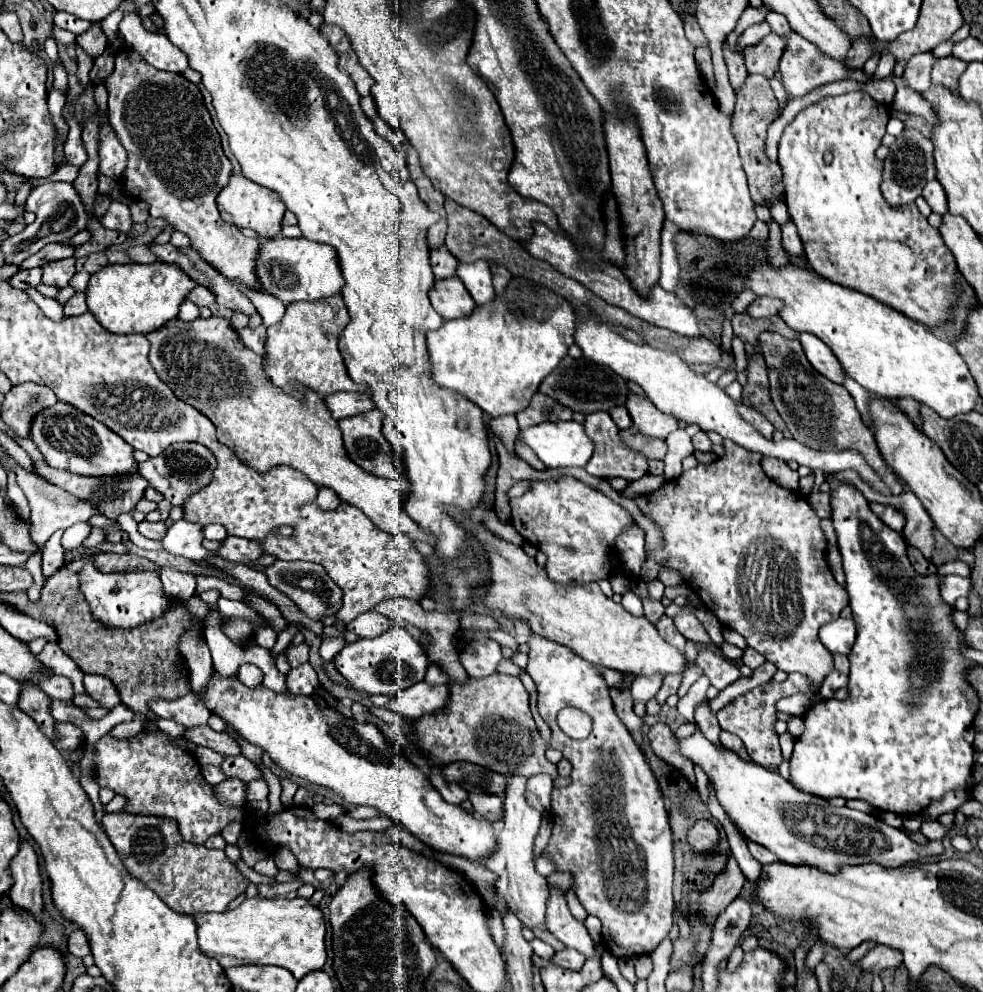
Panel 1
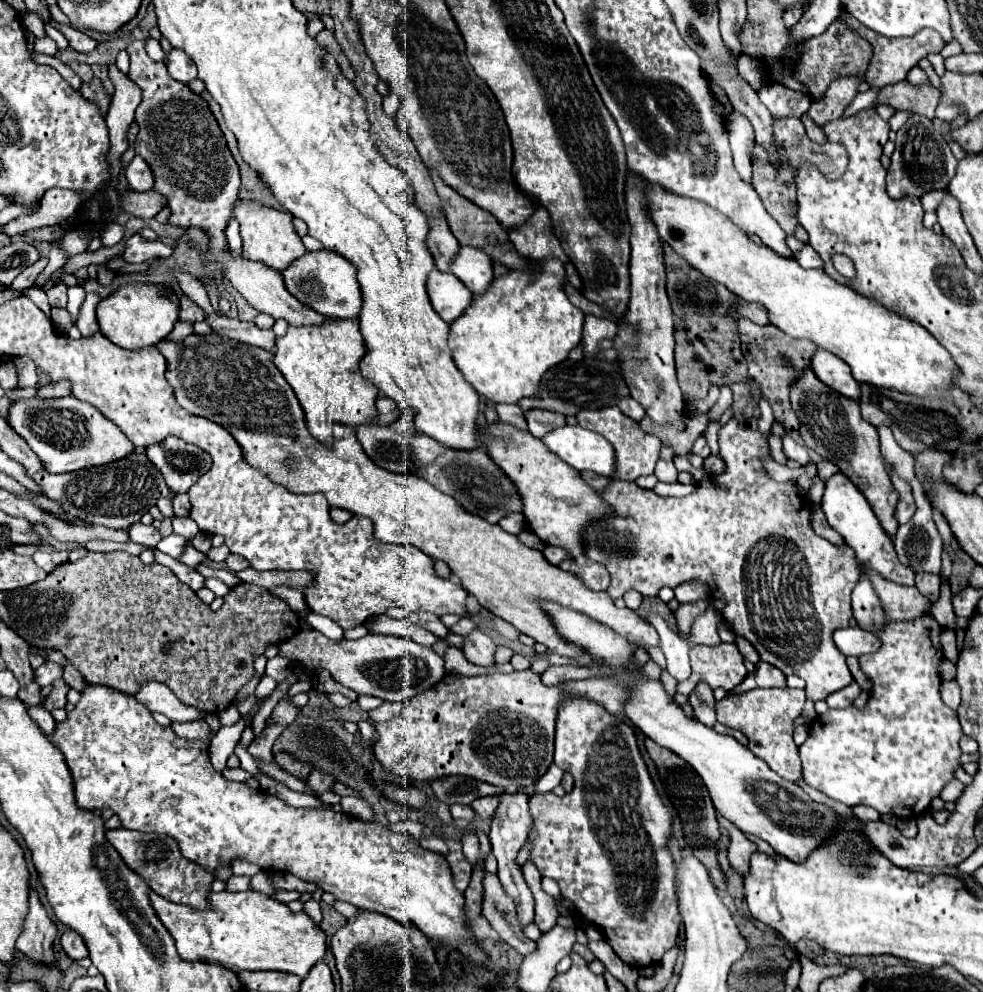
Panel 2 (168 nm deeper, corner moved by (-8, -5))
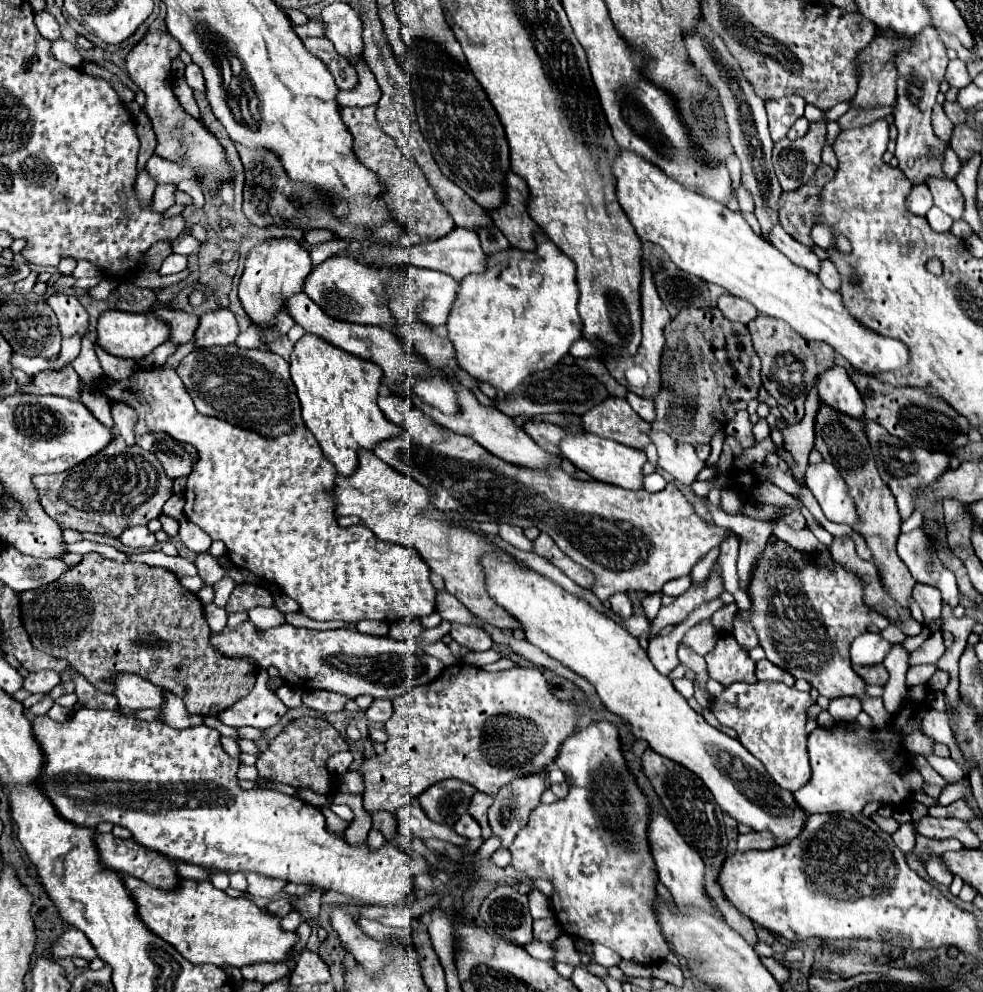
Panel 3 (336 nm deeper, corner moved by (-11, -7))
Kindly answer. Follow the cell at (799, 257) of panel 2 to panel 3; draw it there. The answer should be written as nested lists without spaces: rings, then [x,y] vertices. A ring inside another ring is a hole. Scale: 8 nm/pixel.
[[[823,260],[821,272],[819,272],[819,280],[821,280],[823,286],[827,286],[829,290],[835,290],[835,292],[841,290],[841,274],[837,272],[837,268],[835,268],[829,260]]]

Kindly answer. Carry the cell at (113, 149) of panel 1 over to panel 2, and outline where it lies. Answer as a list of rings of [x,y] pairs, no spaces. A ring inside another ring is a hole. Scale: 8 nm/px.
[[[140,156],[132,158],[132,162],[124,170],[124,176],[132,190],[138,190],[138,192],[152,190],[152,172],[148,170],[148,164]]]

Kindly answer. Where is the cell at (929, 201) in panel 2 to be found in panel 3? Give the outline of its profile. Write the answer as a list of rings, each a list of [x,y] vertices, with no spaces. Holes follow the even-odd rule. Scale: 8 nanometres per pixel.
[[[925,184],[913,186],[911,194],[907,196],[907,208],[917,216],[925,216],[931,206],[933,206],[933,198],[931,198],[929,188]]]

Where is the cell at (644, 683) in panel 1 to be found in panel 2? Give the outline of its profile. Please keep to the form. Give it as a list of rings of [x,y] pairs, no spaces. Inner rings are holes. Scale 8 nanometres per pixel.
[[[650,612],[646,616],[646,620],[658,630],[660,634],[660,644],[662,644],[662,652],[666,656],[666,662],[668,662],[668,672],[678,680],[686,680],[690,676],[690,658],[689,650],[690,646],[686,640],[682,640],[676,632],[672,632],[668,628],[668,624],[664,622],[662,616]]]

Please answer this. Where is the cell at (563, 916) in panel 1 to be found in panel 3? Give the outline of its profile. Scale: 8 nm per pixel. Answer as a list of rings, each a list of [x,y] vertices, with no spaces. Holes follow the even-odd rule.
[[[531,940],[531,942],[525,946],[525,950],[527,950],[533,958],[537,958],[537,960],[549,962],[549,960],[553,958],[553,948],[551,948],[551,944],[547,944],[547,942]]]

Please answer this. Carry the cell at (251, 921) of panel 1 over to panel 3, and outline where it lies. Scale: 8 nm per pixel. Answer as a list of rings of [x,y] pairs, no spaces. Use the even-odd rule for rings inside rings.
[[[123,874],[123,884],[131,892],[133,902],[137,904],[137,914],[141,922],[159,938],[169,942],[183,958],[187,958],[193,964],[215,964],[215,966],[247,966],[255,962],[283,962],[287,958],[287,952],[297,942],[295,932],[283,932],[279,928],[279,918],[265,914],[259,910],[251,900],[247,898],[229,898],[223,890],[213,888],[209,882],[197,882],[197,880],[185,880],[181,878],[175,890],[159,890],[143,880],[137,880],[133,876]]]

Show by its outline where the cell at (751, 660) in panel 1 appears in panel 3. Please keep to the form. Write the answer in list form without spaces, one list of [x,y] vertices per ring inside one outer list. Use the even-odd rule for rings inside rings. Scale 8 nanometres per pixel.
[[[735,614],[735,618],[733,618],[733,630],[731,630],[731,634],[737,638],[737,642],[743,646],[743,648],[747,648],[747,650],[753,650],[759,642],[757,642],[757,634],[755,634],[755,628],[751,626],[751,622],[747,622],[745,618],[739,618],[737,614]]]

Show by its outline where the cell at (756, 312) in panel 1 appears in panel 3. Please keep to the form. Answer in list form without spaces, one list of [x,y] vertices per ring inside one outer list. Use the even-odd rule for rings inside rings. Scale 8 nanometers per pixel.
[[[723,294],[717,300],[717,308],[723,312],[723,316],[731,322],[743,322],[749,324],[757,318],[757,310],[753,304],[745,302],[743,298],[737,298],[733,294]]]

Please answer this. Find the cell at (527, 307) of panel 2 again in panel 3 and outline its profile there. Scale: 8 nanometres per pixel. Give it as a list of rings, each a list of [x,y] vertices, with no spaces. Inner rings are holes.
[[[543,236],[533,252],[507,248],[503,252],[487,254],[487,270],[483,274],[471,274],[471,278],[463,278],[463,282],[459,282],[457,298],[447,320],[447,338],[451,338],[463,370],[509,394],[529,374],[555,366],[569,352],[569,346],[581,338],[583,326],[577,302],[579,288],[573,260]]]

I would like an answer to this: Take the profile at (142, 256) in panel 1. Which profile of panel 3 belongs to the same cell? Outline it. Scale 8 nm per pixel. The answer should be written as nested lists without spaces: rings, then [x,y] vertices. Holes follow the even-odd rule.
[[[231,310],[207,312],[201,316],[199,328],[195,332],[195,348],[207,346],[227,346],[239,336],[239,326]]]

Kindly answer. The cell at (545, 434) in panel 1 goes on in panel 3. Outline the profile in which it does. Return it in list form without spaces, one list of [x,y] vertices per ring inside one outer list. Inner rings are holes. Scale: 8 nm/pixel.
[[[581,434],[581,436],[565,436],[559,444],[561,456],[565,456],[573,466],[587,472],[591,478],[607,484],[621,486],[625,490],[641,490],[643,488],[643,464],[645,464],[645,452],[635,450],[631,446],[623,446],[615,440],[607,440],[595,434]]]

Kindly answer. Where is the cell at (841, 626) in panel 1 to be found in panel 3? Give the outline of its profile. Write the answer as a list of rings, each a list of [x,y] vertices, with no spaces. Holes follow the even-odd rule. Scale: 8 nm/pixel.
[[[865,632],[857,636],[851,644],[851,662],[861,666],[881,664],[889,650],[891,650],[891,644],[885,638],[881,638],[879,634]]]

